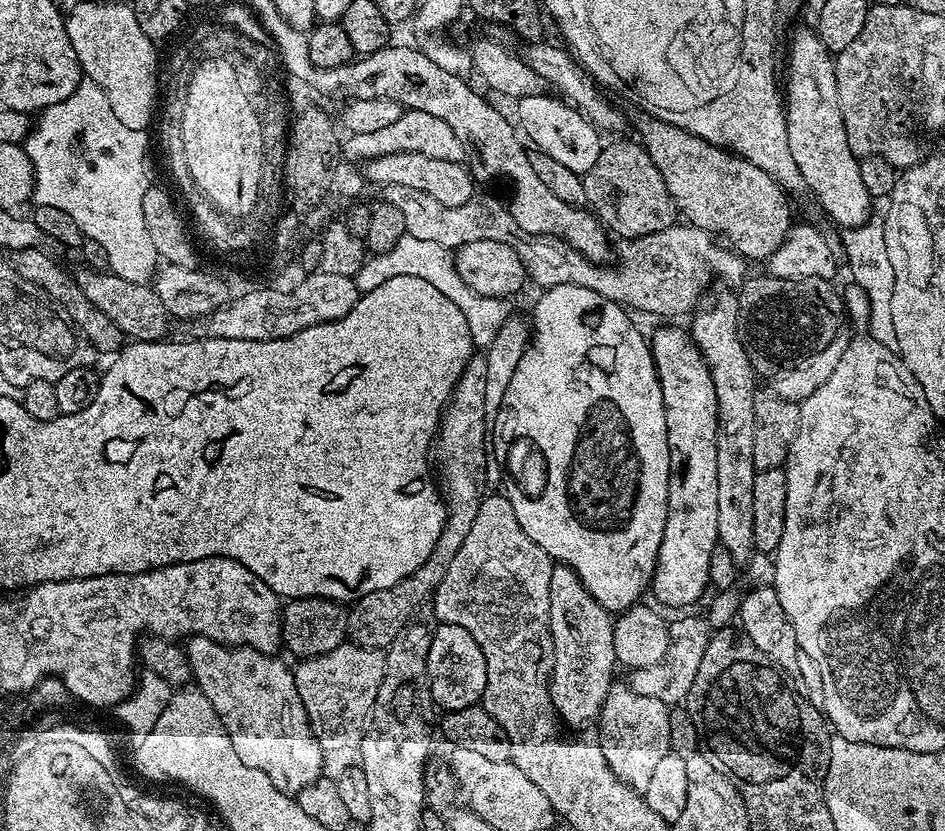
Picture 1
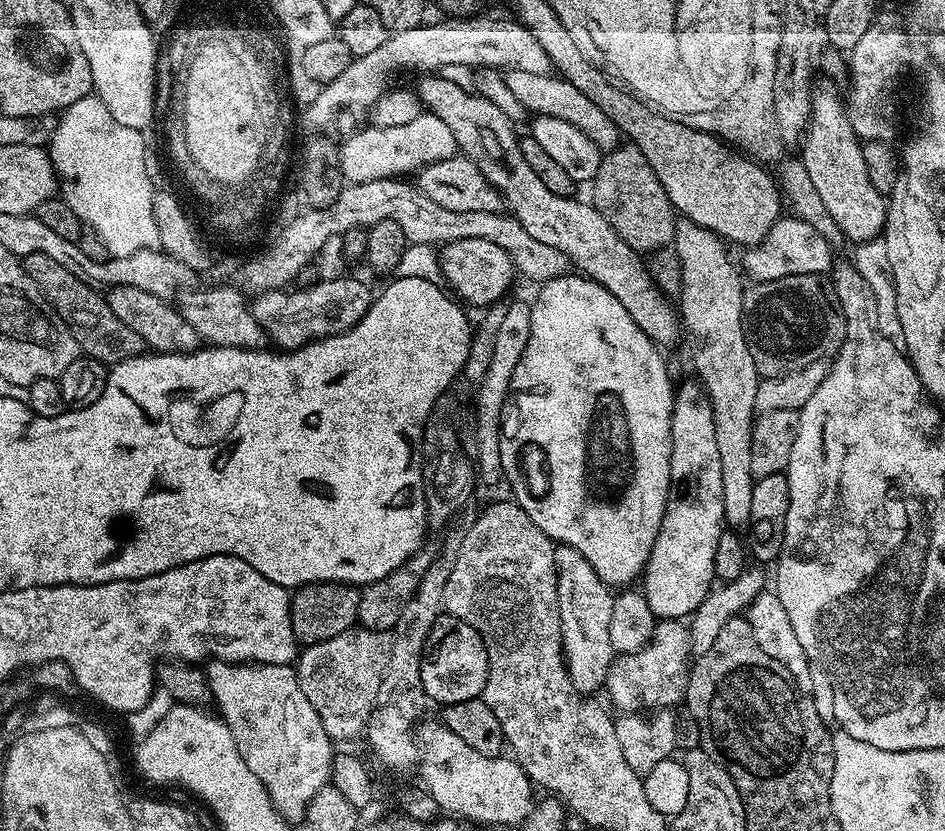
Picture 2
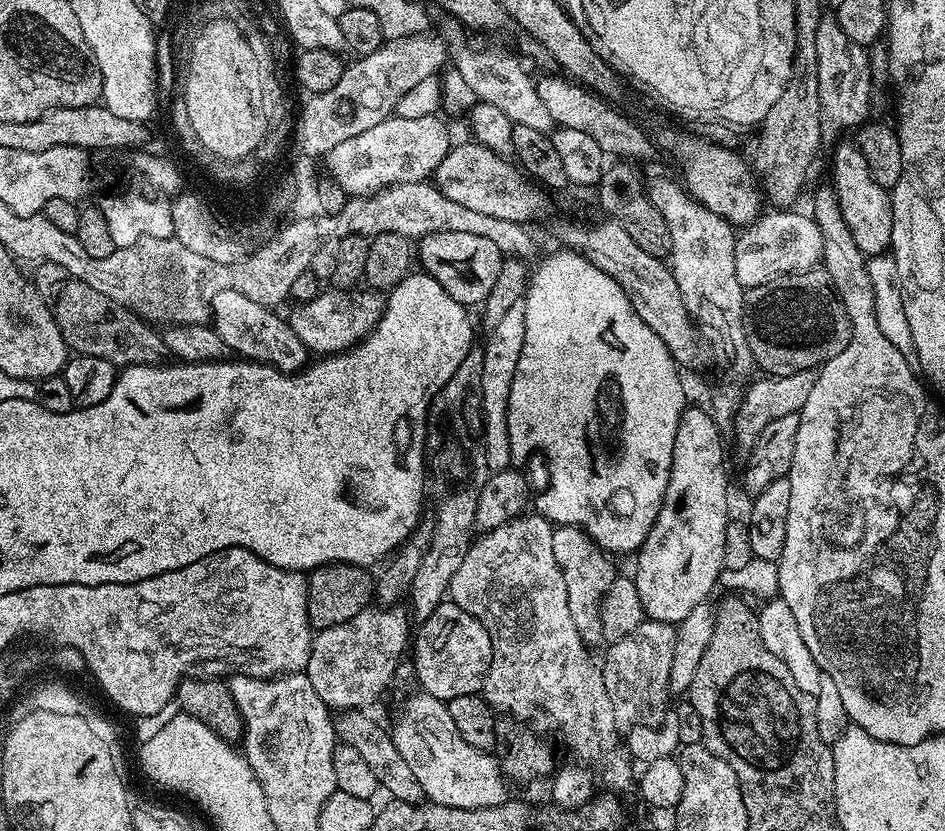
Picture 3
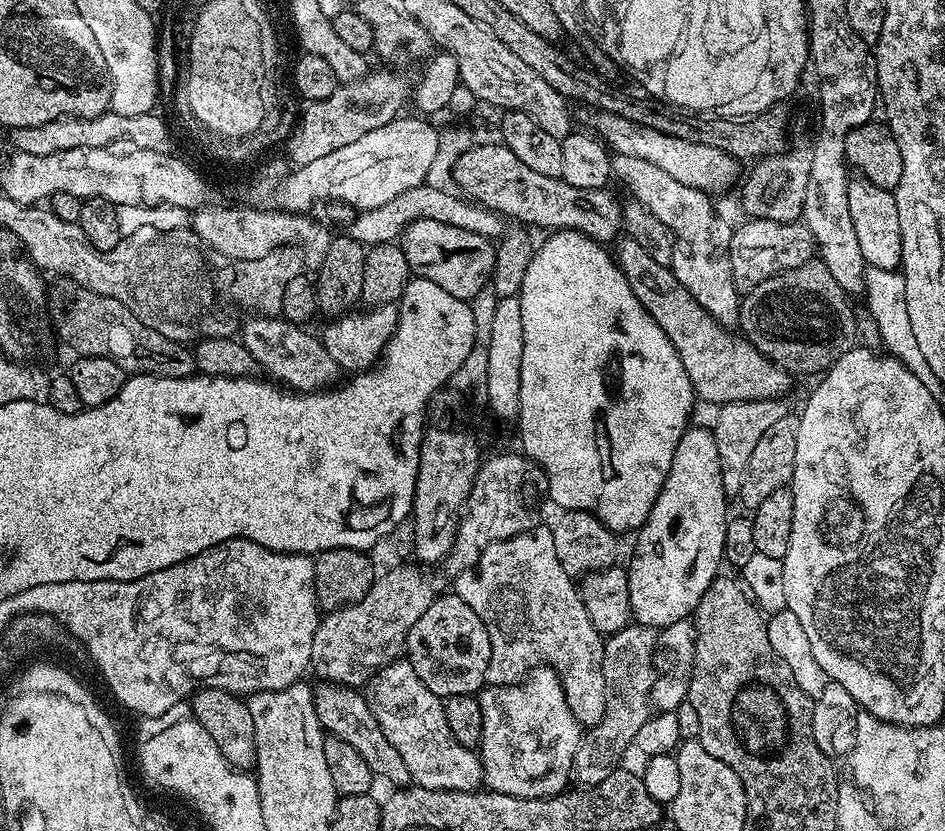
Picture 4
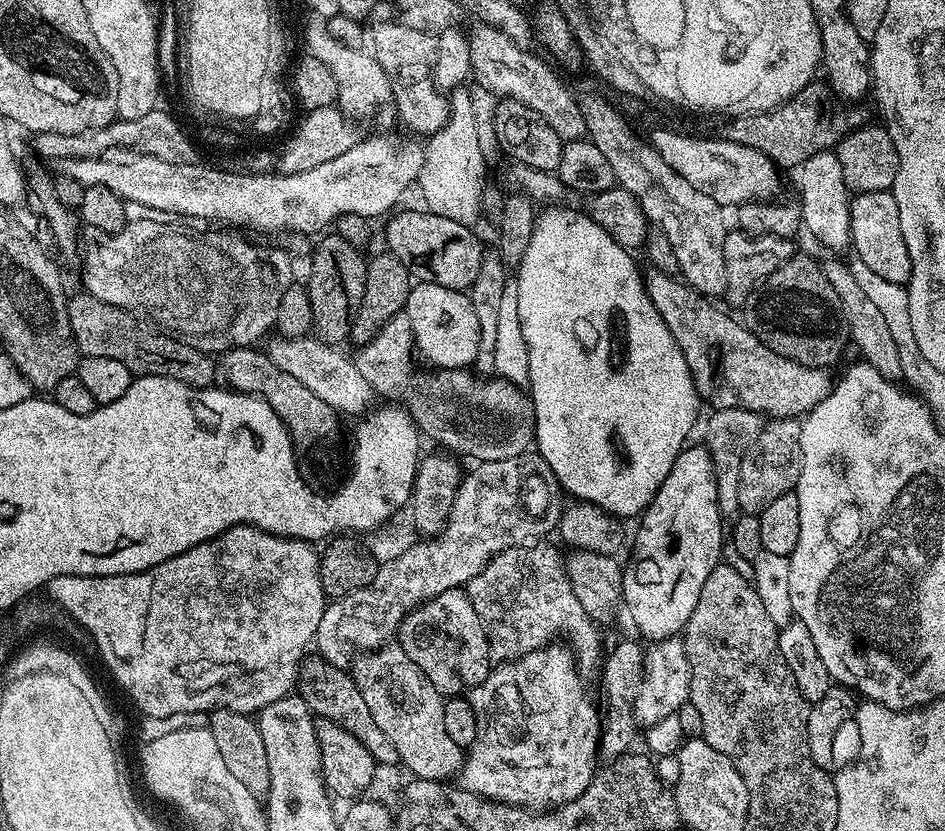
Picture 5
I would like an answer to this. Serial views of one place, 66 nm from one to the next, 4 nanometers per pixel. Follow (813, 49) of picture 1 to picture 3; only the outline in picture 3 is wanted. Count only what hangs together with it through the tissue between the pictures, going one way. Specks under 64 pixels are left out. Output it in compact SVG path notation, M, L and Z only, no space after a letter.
M840 142L835 145L836 153L832 156L832 181L830 187L838 198L838 206L842 218L846 218L846 226L850 226L850 234L854 234L854 242L865 257L887 253L892 246L894 230L894 210L889 189L878 186L866 166L866 158L862 158L862 150L855 143Z

